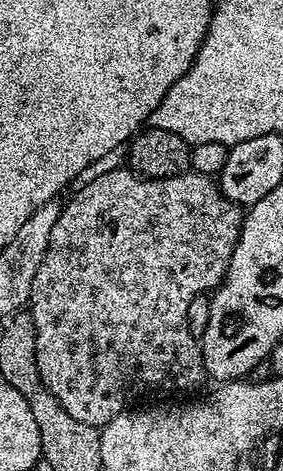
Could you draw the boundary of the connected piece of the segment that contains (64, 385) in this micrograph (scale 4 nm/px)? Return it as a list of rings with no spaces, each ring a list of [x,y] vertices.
[[[125,166],[111,170],[111,174],[102,174],[100,178],[95,178],[95,182],[87,182],[87,186],[72,193],[69,198],[69,201],[64,201],[59,220],[51,230],[46,257],[40,263],[39,272],[31,285],[27,311],[35,322],[37,365],[46,386],[59,398],[71,418],[79,418],[79,422],[87,422],[100,430],[111,422],[111,418],[126,411],[134,402],[140,401],[137,400],[140,396],[145,396],[148,392],[189,392],[207,380],[201,345],[198,337],[193,336],[187,326],[187,310],[191,306],[191,298],[212,293],[229,272],[229,263],[241,237],[243,208],[221,193],[218,181],[212,176],[190,170],[181,176],[151,180],[138,176]]]

